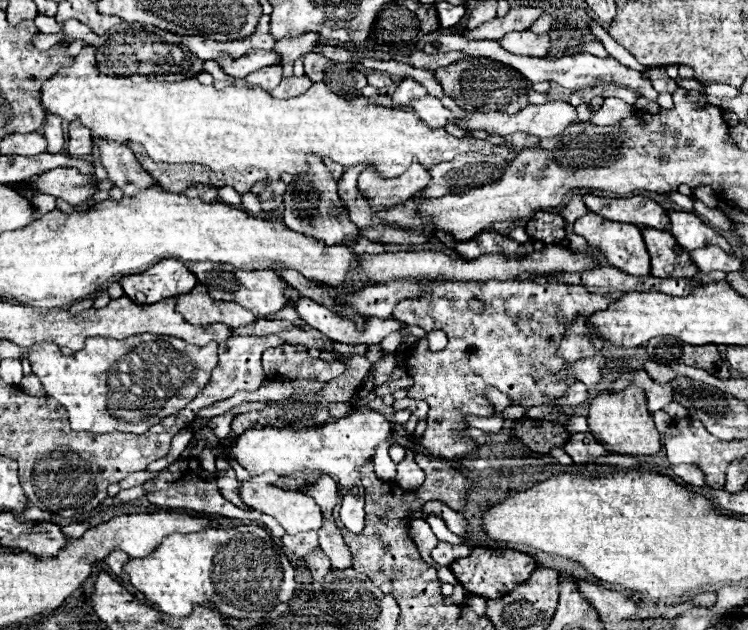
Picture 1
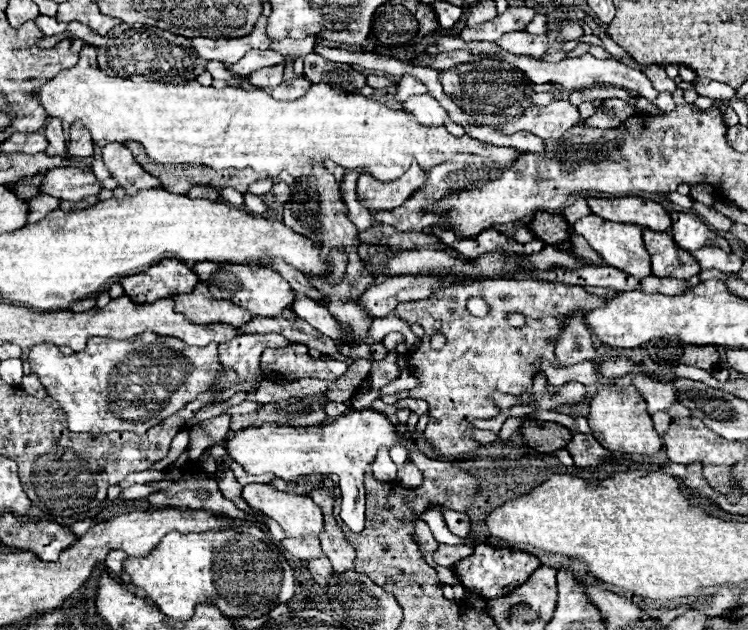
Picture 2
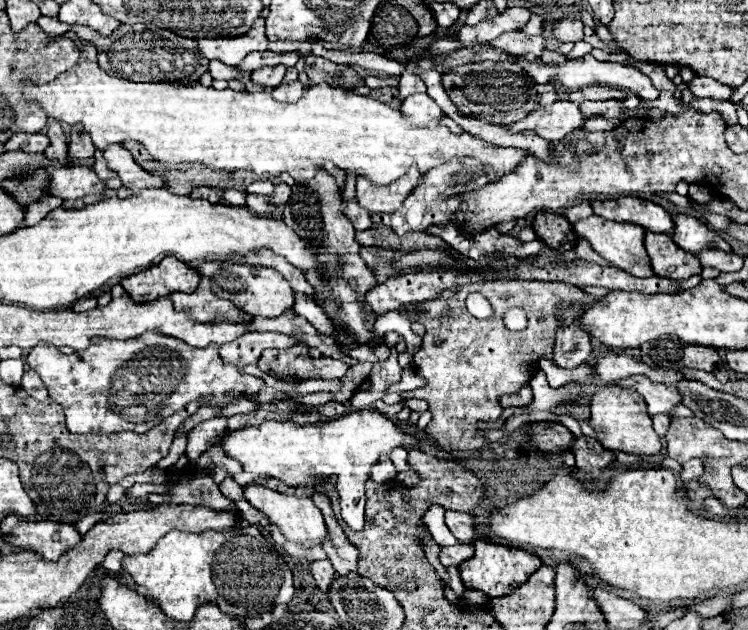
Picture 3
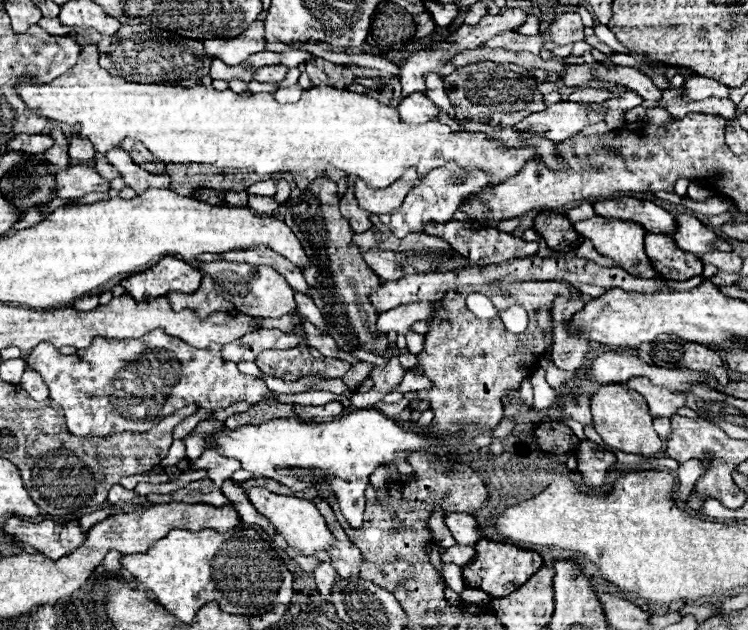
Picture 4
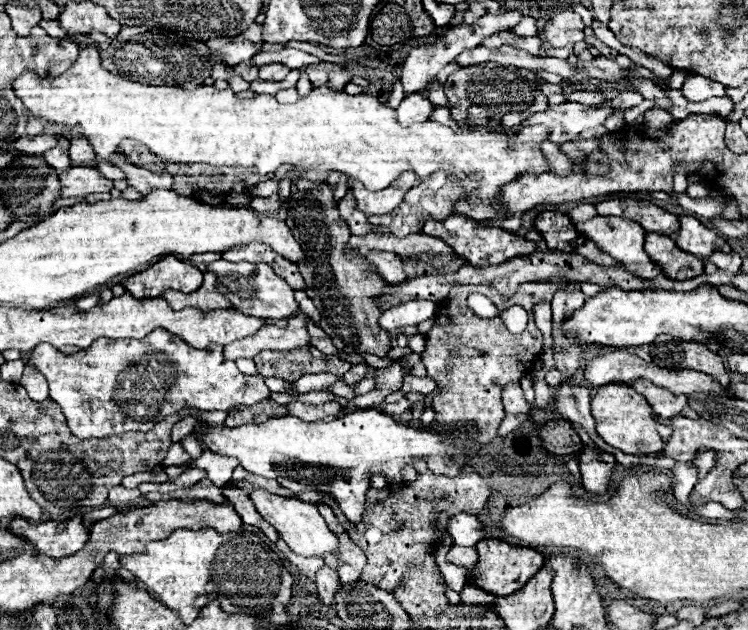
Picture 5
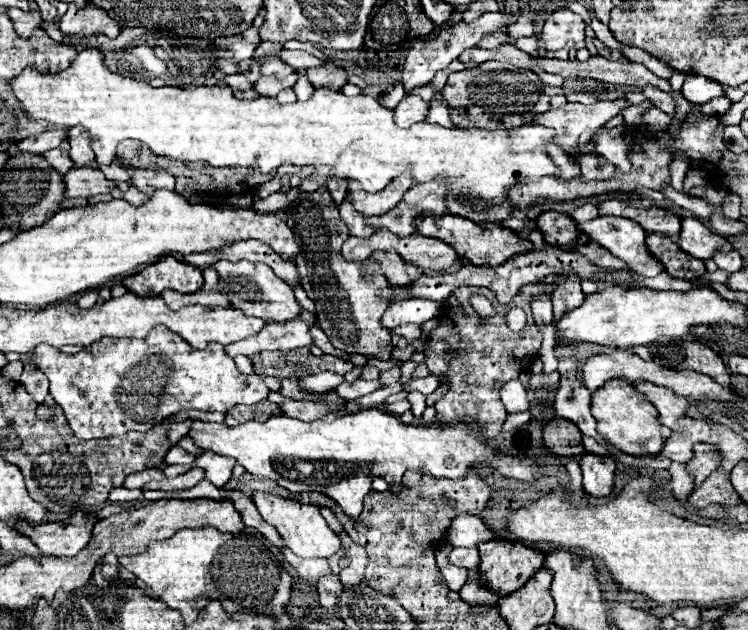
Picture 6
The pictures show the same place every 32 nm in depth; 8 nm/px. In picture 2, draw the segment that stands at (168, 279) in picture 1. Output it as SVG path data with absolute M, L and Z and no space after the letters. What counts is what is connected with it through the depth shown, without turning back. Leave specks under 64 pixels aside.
M164 258L146 272L120 278L126 296L138 304L156 302L172 294L190 294L198 282L200 278L196 278L194 270L184 262L176 262L176 258Z

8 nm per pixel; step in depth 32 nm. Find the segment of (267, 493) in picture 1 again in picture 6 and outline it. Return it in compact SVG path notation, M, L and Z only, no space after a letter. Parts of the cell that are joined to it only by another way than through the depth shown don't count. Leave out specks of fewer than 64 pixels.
M256 492L252 494L252 500L258 508L258 512L262 514L262 518L272 524L274 528L278 528L278 534L282 536L284 544L300 558L330 558L340 550L340 538L334 530L330 530L330 526L326 524L326 520L320 514L318 506L312 504L300 504L296 500L286 500L280 496L272 496L266 492Z

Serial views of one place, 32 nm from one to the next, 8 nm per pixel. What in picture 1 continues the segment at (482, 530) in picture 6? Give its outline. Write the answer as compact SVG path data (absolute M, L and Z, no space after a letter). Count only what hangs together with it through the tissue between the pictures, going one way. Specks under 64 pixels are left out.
M428 502L422 512L426 512L426 514L436 512L436 514L446 522L446 526L448 526L454 534L458 534L458 536L464 536L464 534L466 534L466 526L468 526L466 518L464 518L460 512L450 510L448 506L444 506L442 502Z

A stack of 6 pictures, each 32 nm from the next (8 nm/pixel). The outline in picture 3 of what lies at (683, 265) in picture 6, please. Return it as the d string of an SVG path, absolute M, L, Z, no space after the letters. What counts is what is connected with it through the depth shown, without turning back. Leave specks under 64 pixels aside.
M646 232L644 242L656 276L664 276L672 280L688 280L690 276L702 272L700 260L694 254L680 250L668 234Z

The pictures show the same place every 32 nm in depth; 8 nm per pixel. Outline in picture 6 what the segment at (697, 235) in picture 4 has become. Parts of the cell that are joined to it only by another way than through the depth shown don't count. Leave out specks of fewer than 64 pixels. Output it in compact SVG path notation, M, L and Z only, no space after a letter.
M682 218L678 246L698 260L710 260L716 252L730 252L732 244L706 228L696 218Z

